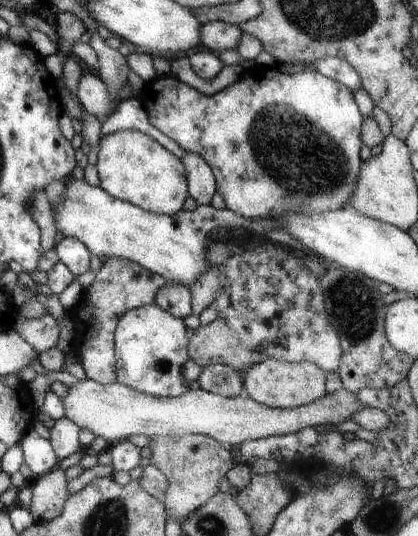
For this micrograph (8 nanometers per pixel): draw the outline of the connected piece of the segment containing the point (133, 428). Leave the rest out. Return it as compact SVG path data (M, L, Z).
M88 379L70 386L61 402L64 417L79 429L86 428L92 430L95 436L102 436L108 445L134 434L149 437L200 434L213 438L222 446L234 445L247 440L292 434L302 428L332 428L350 420L352 414L364 408L356 394L343 387L296 408L276 409L254 402L246 394L224 397L198 386L186 388L175 397L161 397L141 393L116 382L102 386Z

